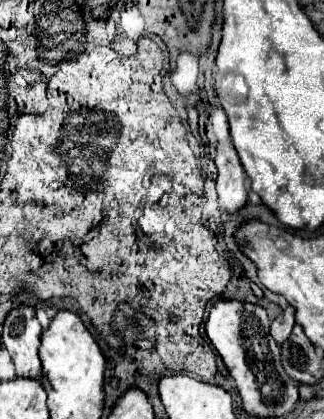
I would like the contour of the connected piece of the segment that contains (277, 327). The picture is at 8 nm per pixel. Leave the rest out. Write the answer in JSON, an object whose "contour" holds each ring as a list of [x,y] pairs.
{"contour":[[[287,306],[273,322],[271,322],[271,336],[275,338],[277,344],[283,344],[289,334],[291,334],[291,328],[295,324],[295,318],[293,318],[293,308]]]}

